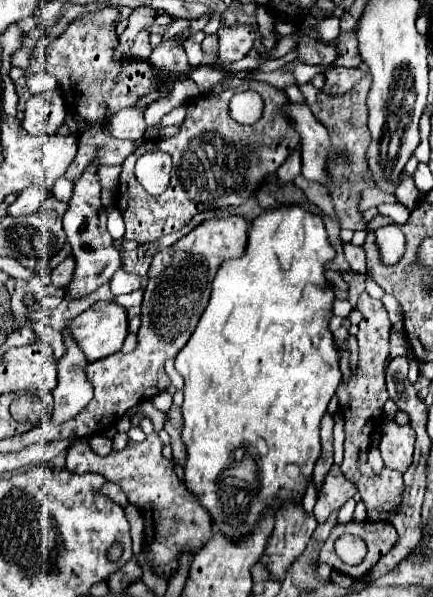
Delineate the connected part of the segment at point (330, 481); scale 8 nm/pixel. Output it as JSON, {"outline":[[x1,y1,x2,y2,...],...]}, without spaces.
{"outline":[[333,464,333,468,325,474,325,480,321,484,321,494,313,510,317,522,325,522,329,514,341,508,349,498,353,498,355,492,357,492,357,486,345,478,345,474,341,472,341,466]]}

